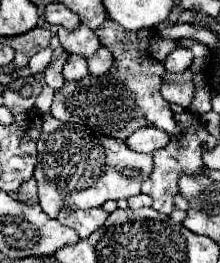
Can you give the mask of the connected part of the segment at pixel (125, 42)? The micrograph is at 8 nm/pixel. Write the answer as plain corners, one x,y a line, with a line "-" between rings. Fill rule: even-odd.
111,19
105,20
97,28
97,36
101,44
113,52
115,70
101,78
87,76
85,80
65,82
63,88
55,92
51,104
51,116
63,122
85,124
87,128
105,136
113,136
117,140
127,140
139,126
155,126
179,138
181,128
175,122
169,104
159,94
161,76
165,72
161,62
175,48
173,40
161,38
155,30
127,32
-
129,94
131,94
131,104
129,104

